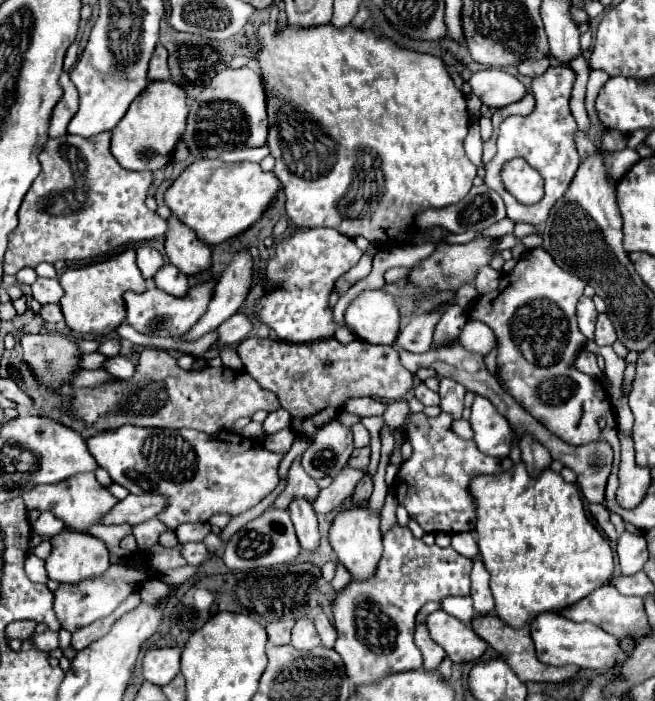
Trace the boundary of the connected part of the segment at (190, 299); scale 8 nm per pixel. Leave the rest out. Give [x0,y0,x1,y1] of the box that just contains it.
[124,283,214,337]

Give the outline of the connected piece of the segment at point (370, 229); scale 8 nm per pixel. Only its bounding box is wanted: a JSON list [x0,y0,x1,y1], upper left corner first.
[256,23,476,243]

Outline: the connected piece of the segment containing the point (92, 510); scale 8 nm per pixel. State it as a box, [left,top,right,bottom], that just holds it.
[22,473,118,531]

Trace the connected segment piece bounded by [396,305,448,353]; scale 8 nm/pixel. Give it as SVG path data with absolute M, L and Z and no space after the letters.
M444 305L440 311L432 311L432 315L420 315L416 313L410 323L400 331L396 343L406 349L406 351L412 351L412 353L426 353L432 345L432 333L434 333L434 327L440 319L440 315L444 313L448 305Z

